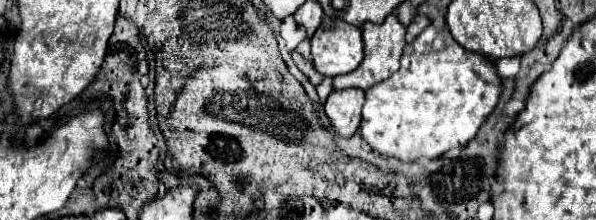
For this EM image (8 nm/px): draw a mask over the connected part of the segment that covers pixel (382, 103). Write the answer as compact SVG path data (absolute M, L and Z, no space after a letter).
M442 17L430 23L412 44L406 44L398 72L394 72L388 80L374 84L366 92L360 134L374 152L384 156L394 156L404 162L414 162L418 158L440 158L452 148L466 146L476 136L478 128L496 108L500 90L494 64L488 58L482 58L482 54L466 52L460 44L456 44Z

